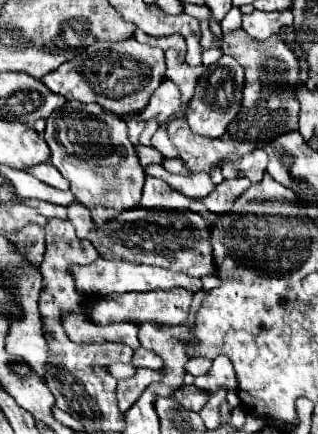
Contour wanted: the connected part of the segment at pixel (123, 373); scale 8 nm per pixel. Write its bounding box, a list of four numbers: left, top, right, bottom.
[106,362,134,379]

